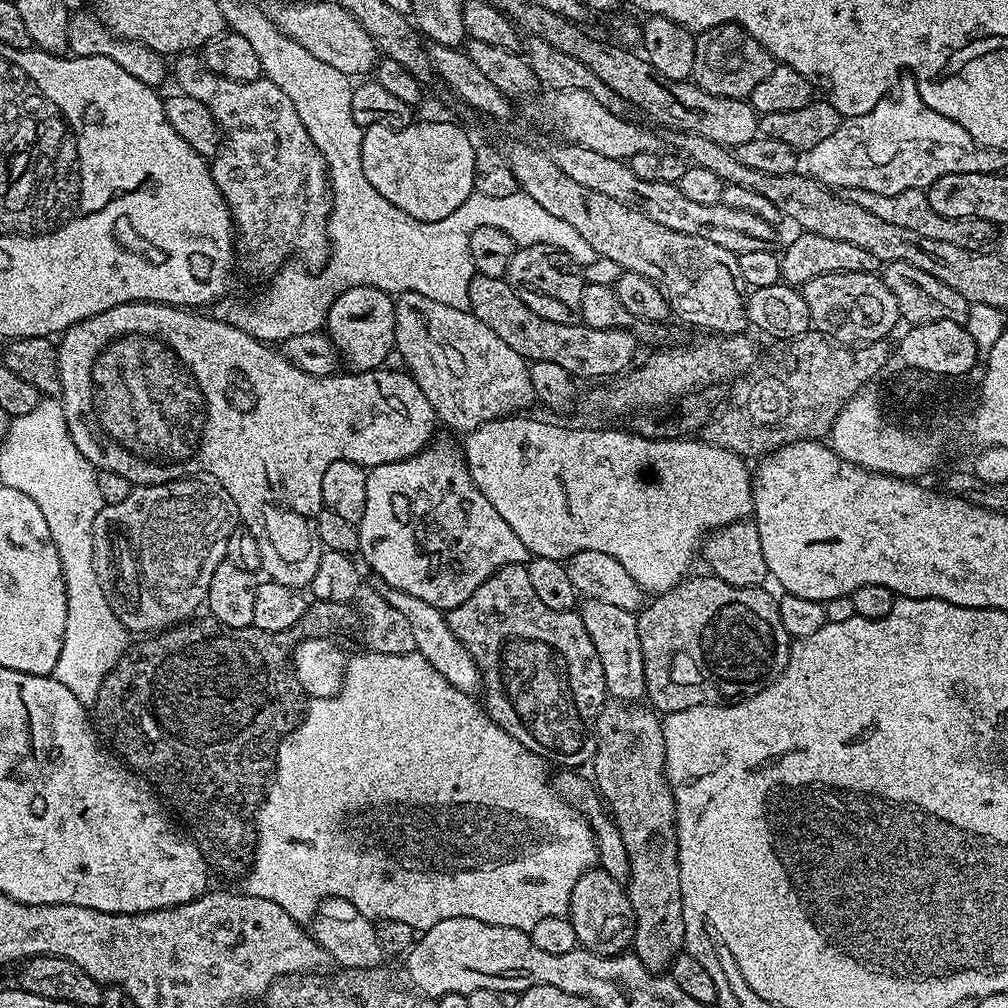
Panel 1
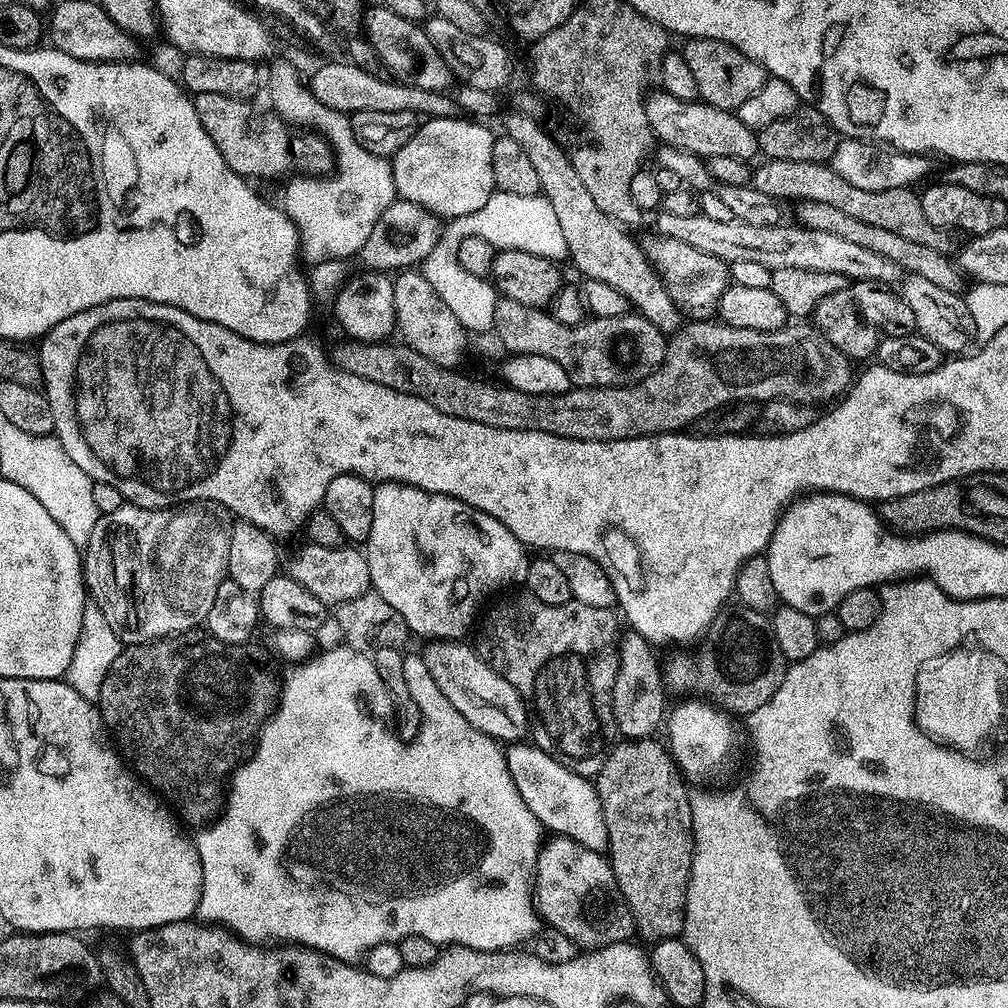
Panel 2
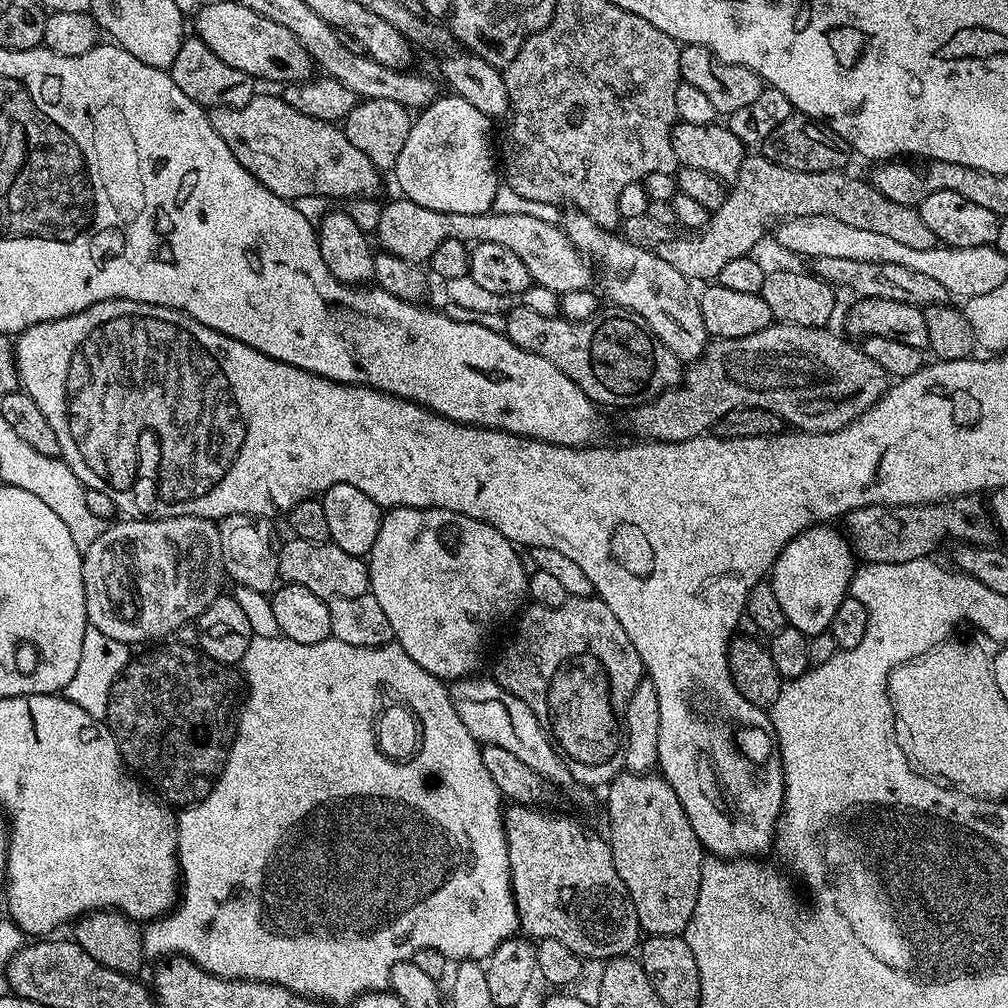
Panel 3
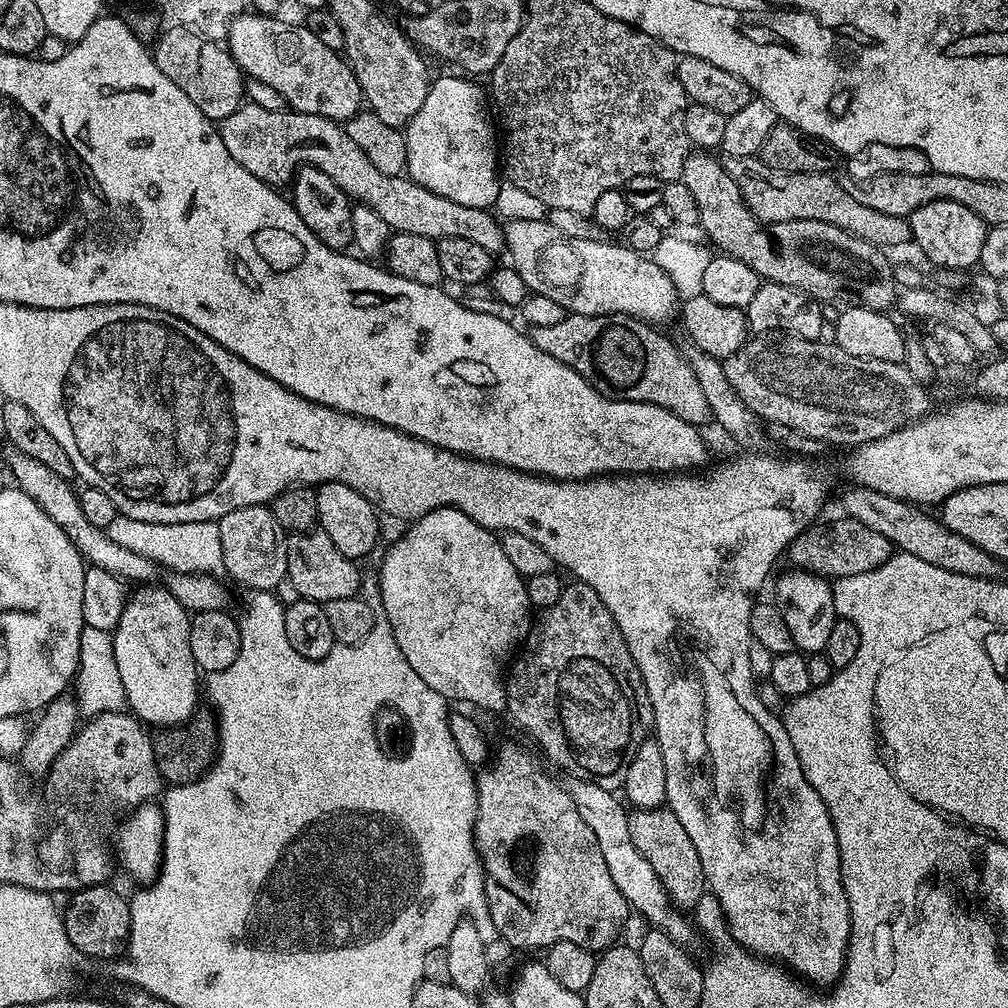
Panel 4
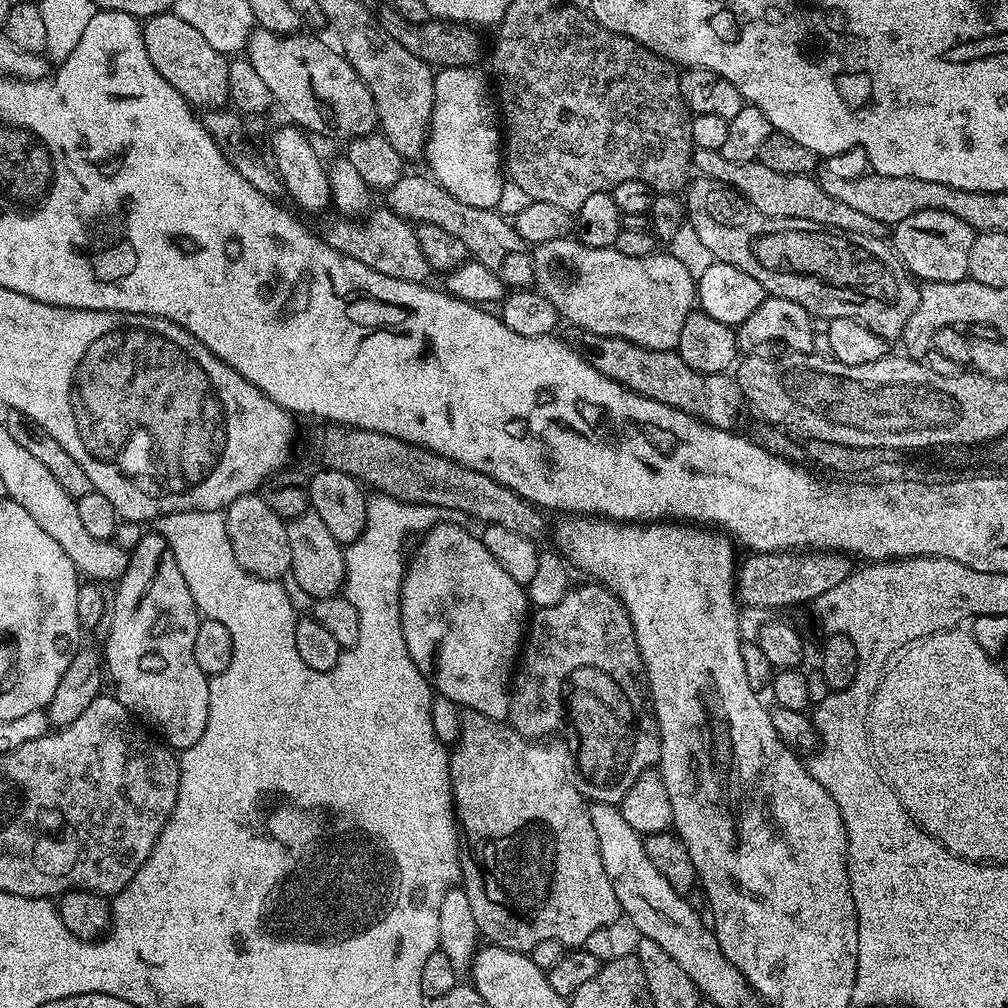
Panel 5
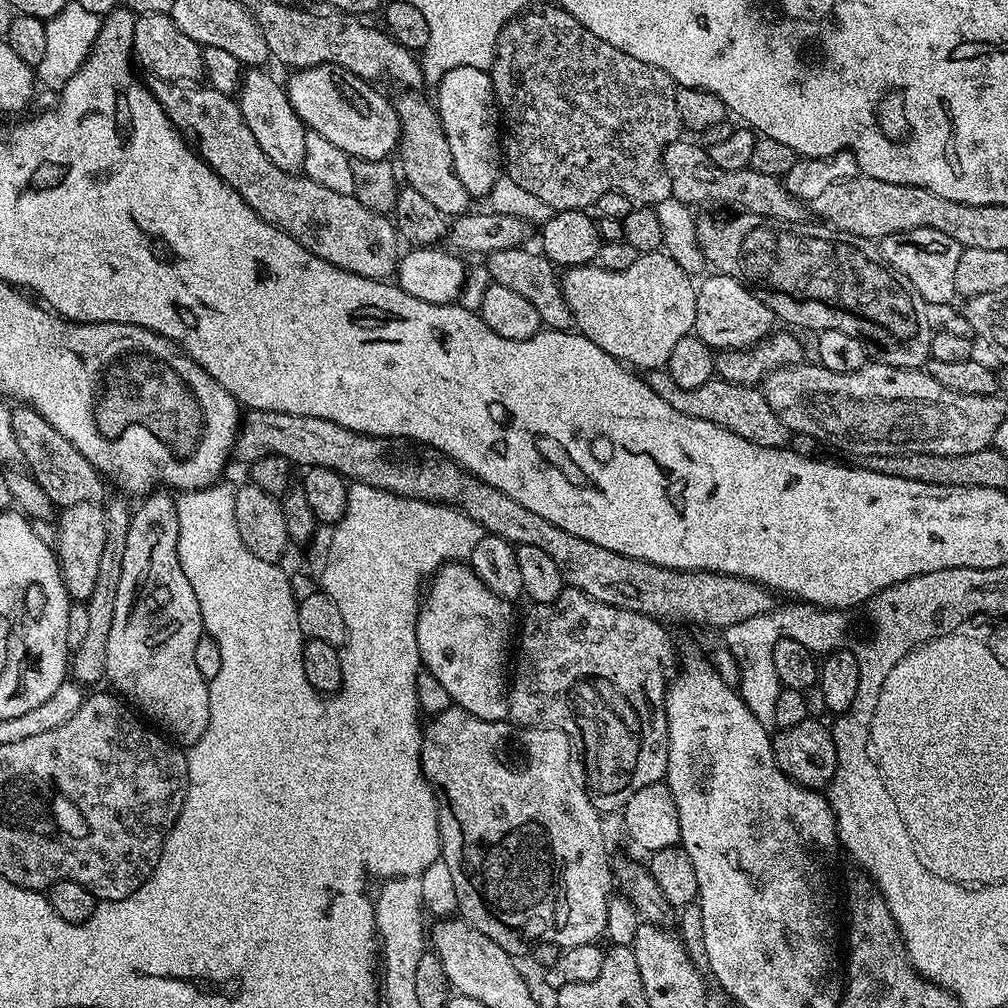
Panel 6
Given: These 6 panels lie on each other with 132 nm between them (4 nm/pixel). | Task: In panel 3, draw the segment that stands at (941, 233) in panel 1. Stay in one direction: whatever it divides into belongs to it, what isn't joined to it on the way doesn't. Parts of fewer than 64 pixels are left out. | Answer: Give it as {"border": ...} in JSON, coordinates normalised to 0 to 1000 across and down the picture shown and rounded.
{"border":[[[756,153],[739,154],[716,204],[711,210],[705,211],[702,222],[689,232],[679,232],[681,234],[676,238],[664,236],[653,240],[649,243],[649,248],[653,256],[657,256],[657,260],[665,260],[665,264],[669,264],[669,268],[673,268],[673,272],[680,274],[685,280],[706,280],[714,275],[716,264],[720,264],[720,260],[728,260],[728,256],[736,256],[747,249],[745,246],[758,234],[762,218],[773,220],[784,218],[787,214],[808,212],[819,212],[823,216],[840,220],[842,224],[882,234],[884,238],[904,244],[906,248],[930,245],[927,228],[923,228],[923,224],[915,220],[912,205],[883,200],[883,196],[879,196],[879,192],[871,192],[871,188],[860,178],[848,179],[841,173],[837,169],[780,169],[780,165],[772,165]]]}

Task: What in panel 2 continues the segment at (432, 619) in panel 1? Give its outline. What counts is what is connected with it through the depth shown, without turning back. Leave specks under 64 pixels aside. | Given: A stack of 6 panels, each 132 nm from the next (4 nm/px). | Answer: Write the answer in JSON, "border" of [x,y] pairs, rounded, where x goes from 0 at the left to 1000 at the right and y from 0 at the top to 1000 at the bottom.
{"border":[[[429,635],[419,644],[421,660],[431,673],[431,681],[442,688],[446,700],[478,728],[493,736],[516,736],[526,726],[526,707],[514,685],[477,653],[475,646],[456,635]]]}

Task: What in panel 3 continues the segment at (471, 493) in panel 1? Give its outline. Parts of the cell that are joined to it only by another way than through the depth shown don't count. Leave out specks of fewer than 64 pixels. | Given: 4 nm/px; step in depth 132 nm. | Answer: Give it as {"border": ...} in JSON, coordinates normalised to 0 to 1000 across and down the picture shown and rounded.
{"border":[[[386,504],[378,511],[375,534],[371,534],[369,547],[363,553],[367,589],[371,593],[375,593],[379,606],[383,609],[383,614],[387,616],[392,638],[396,639],[399,645],[403,645],[403,649],[407,649],[407,653],[411,653],[411,657],[415,657],[415,661],[419,661],[419,665],[431,669],[435,675],[451,677],[471,668],[468,666],[472,663],[472,654],[476,651],[476,642],[480,639],[480,630],[487,625],[488,618],[495,611],[509,610],[508,612],[511,612],[521,598],[519,595],[522,595],[524,591],[525,568],[520,567],[520,560],[516,557],[516,552],[512,548],[515,548],[513,541],[502,535],[498,530],[494,530],[494,526],[490,526],[490,522],[486,522],[477,516],[462,514],[458,510],[447,508],[441,504]]]}

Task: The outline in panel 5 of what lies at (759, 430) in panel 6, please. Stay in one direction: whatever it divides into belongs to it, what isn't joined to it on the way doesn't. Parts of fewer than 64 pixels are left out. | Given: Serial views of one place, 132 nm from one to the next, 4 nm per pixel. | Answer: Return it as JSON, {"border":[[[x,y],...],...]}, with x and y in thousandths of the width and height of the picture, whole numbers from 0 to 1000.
{"border":[[[588,329],[578,330],[577,336],[579,338],[573,341],[573,345],[579,356],[585,359],[585,363],[589,363],[589,367],[613,379],[618,385],[624,385],[649,399],[657,399],[669,407],[677,407],[683,413],[697,417],[705,425],[727,424],[726,416],[734,409],[736,390],[725,372],[698,373],[695,369],[685,367],[685,363],[677,359],[675,350],[670,347],[645,347],[624,337],[594,333]]]}

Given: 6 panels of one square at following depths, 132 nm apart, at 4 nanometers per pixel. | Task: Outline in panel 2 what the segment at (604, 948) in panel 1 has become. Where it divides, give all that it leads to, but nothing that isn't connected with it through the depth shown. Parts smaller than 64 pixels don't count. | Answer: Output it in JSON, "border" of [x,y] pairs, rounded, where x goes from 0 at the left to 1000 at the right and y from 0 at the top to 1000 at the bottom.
{"border":[[[549,828],[547,832],[537,842],[530,870],[530,896],[535,912],[543,920],[558,923],[575,942],[626,934],[627,905],[617,891],[617,883],[613,883],[602,848],[581,843],[581,839],[561,829]]]}

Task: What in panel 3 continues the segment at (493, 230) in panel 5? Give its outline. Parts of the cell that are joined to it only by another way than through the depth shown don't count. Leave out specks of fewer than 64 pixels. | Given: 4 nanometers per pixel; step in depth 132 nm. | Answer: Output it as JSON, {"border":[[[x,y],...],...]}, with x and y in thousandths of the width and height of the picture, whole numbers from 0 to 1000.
{"border":[[[255,93],[250,96],[248,101],[244,101],[244,105],[239,107],[212,107],[205,112],[204,117],[208,121],[208,125],[212,129],[216,129],[216,137],[219,143],[226,146],[226,151],[232,153],[235,163],[244,165],[244,169],[248,169],[248,173],[252,173],[252,177],[256,177],[256,181],[260,181],[260,185],[264,185],[264,188],[268,188],[272,192],[276,192],[284,199],[292,200],[296,196],[304,196],[305,194],[316,194],[329,198],[348,199],[350,196],[369,196],[374,192],[377,187],[378,168],[371,165],[371,161],[367,161],[367,157],[363,157],[363,153],[359,153],[359,149],[355,149],[355,145],[351,145],[351,141],[347,141],[347,137],[343,137],[340,126],[334,125],[328,119],[316,119],[315,117],[308,117],[304,113],[296,113],[296,109],[292,109],[292,105],[288,105],[277,94],[261,95]]]}

